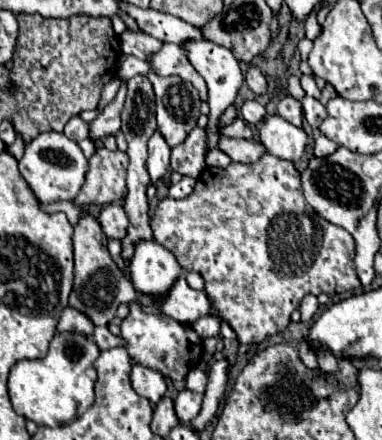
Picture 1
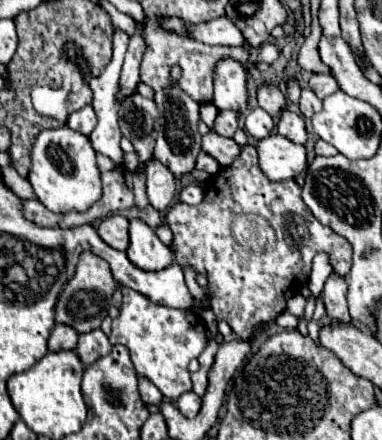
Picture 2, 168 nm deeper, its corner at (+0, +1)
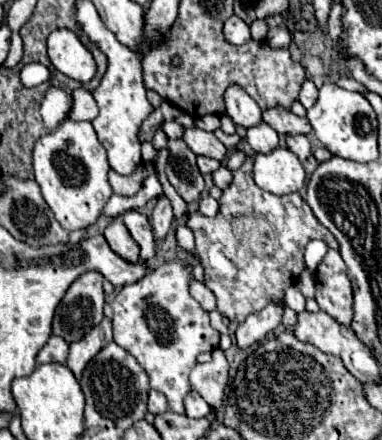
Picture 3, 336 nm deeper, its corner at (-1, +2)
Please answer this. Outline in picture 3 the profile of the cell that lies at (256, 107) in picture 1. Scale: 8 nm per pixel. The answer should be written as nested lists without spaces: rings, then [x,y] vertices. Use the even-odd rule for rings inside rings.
[[[265,122],[247,130],[247,142],[255,154],[269,154],[279,146],[279,136]]]

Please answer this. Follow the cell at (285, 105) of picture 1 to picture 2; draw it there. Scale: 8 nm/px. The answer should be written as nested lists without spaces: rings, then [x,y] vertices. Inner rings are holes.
[[[284,109],[282,115],[278,117],[278,125],[276,129],[280,133],[284,133],[284,137],[288,137],[290,141],[296,141],[296,143],[306,143],[306,129],[304,129],[304,121],[298,113],[294,111],[288,111]]]

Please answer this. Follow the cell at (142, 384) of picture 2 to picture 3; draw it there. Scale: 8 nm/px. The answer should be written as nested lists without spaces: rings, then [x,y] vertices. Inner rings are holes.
[[[151,390],[149,392],[149,400],[147,400],[147,410],[157,416],[157,414],[165,414],[169,408],[167,408],[167,398],[165,394],[157,392],[157,390]]]

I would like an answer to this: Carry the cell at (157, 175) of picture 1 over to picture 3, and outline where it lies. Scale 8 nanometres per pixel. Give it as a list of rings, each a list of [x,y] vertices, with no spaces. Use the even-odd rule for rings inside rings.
[[[161,196],[155,204],[153,216],[151,216],[151,226],[153,226],[153,234],[155,234],[155,242],[163,242],[169,228],[173,224],[173,212],[171,212],[171,202],[169,198]]]

